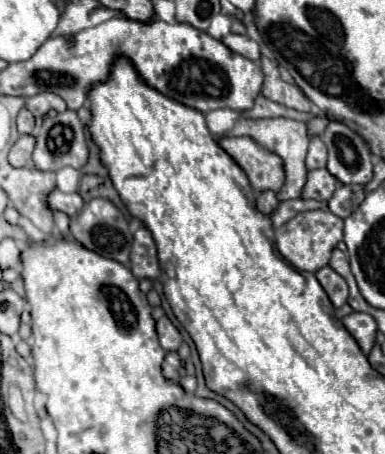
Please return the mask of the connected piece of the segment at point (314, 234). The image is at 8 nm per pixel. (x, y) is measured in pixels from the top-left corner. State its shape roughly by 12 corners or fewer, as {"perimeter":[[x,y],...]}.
{"perimeter":[[305,211],[275,231],[279,253],[319,271],[343,239],[343,219]]}

